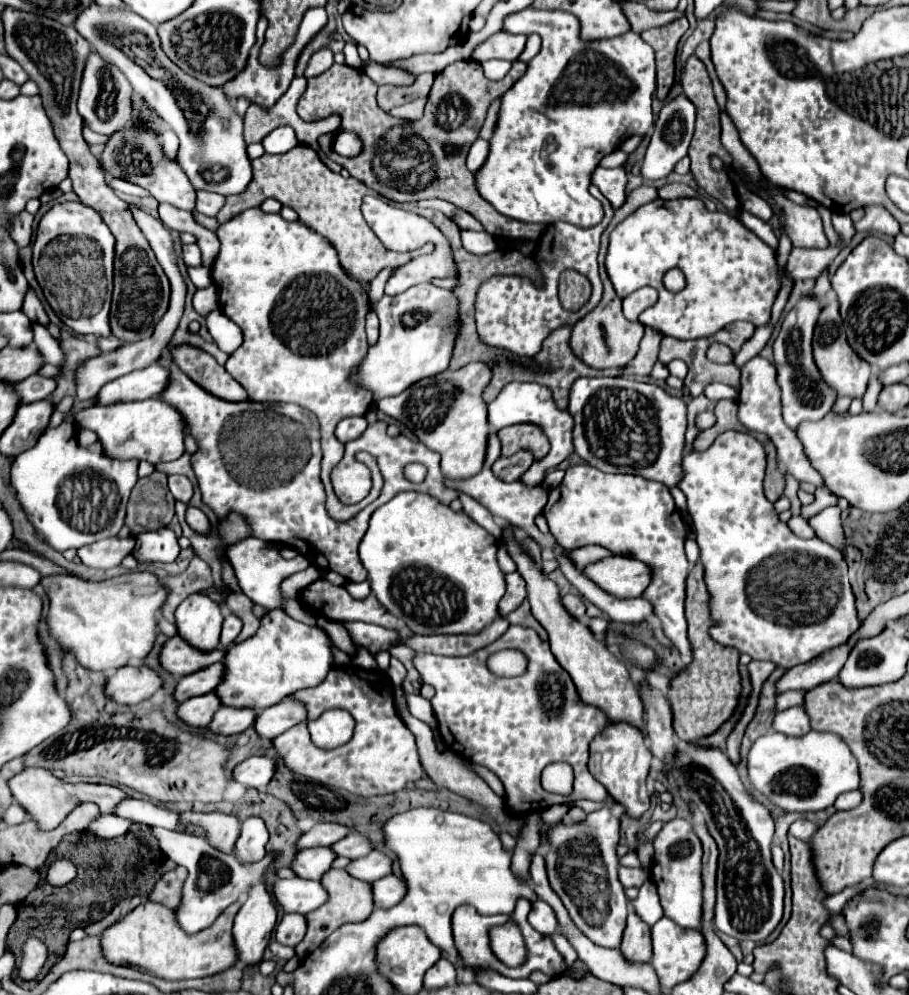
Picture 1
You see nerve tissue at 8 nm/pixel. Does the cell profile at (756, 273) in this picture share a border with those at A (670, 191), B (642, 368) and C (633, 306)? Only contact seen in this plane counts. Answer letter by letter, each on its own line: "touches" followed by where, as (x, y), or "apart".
A: touches (678, 198)
B: touches (655, 329)
C: touches (639, 288)

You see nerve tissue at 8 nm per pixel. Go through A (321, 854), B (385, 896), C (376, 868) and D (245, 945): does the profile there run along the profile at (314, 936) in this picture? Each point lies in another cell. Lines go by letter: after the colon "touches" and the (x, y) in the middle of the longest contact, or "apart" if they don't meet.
A: touches (324, 873)
B: touches (372, 895)
C: touches (356, 878)
D: apart

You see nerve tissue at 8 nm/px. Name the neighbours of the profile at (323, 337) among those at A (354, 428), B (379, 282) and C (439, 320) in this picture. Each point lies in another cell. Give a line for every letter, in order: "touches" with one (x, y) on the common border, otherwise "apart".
A: touches (339, 422)
B: touches (368, 299)
C: touches (359, 386)

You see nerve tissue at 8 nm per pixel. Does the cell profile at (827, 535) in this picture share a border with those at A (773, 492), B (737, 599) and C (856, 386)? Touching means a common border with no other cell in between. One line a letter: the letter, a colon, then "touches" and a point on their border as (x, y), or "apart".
A: apart
B: touches (829, 544)
C: apart

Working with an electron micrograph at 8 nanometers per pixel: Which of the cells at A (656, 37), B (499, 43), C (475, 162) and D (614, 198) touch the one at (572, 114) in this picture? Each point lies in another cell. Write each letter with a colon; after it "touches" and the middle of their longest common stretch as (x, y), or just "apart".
A: touches (646, 42)
B: touches (514, 33)
C: touches (484, 159)
D: touches (592, 173)

